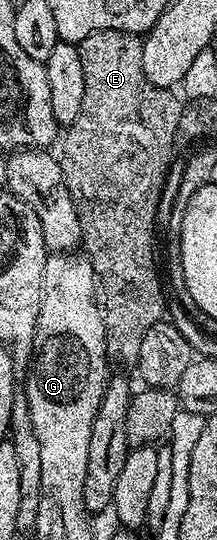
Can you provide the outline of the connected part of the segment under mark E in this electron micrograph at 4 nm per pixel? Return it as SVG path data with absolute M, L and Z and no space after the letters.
M109 29L98 31L79 42L84 76L82 111L78 111L78 119L67 126L64 150L58 153L64 182L80 220L82 249L96 272L109 354L115 360L117 357L120 361L132 363L139 362L142 335L166 317L166 289L158 268L156 212L168 169L174 160L172 148L178 145L179 117L185 110L185 106L180 104L181 98L176 98L172 89L163 89L146 79L146 71L142 71L143 46L143 40L137 34Z

